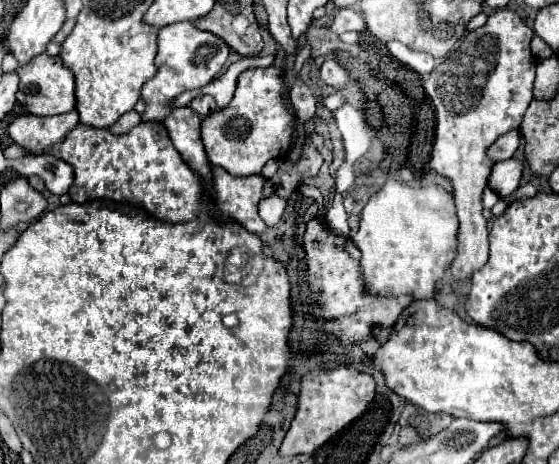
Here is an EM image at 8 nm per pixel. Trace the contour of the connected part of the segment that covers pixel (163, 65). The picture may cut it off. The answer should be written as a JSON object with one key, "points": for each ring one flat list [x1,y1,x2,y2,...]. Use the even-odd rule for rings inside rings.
{"points":[[174,22,158,30,158,56,156,56,156,68,158,74,148,80,142,86,142,98,148,102,146,112,142,114,142,120,164,120,166,118,166,102,186,90,202,88,208,82,212,82,218,72,222,70,226,58,230,54,230,46,214,36,212,32,198,30,192,22]]}

